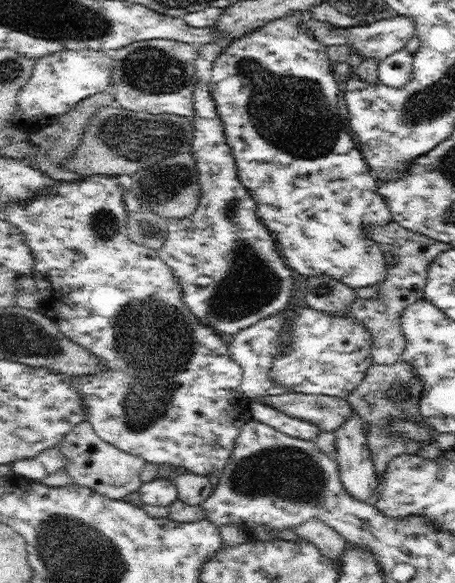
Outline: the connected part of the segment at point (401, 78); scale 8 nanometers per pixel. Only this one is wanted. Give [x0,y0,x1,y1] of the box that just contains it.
[376,49,414,89]

